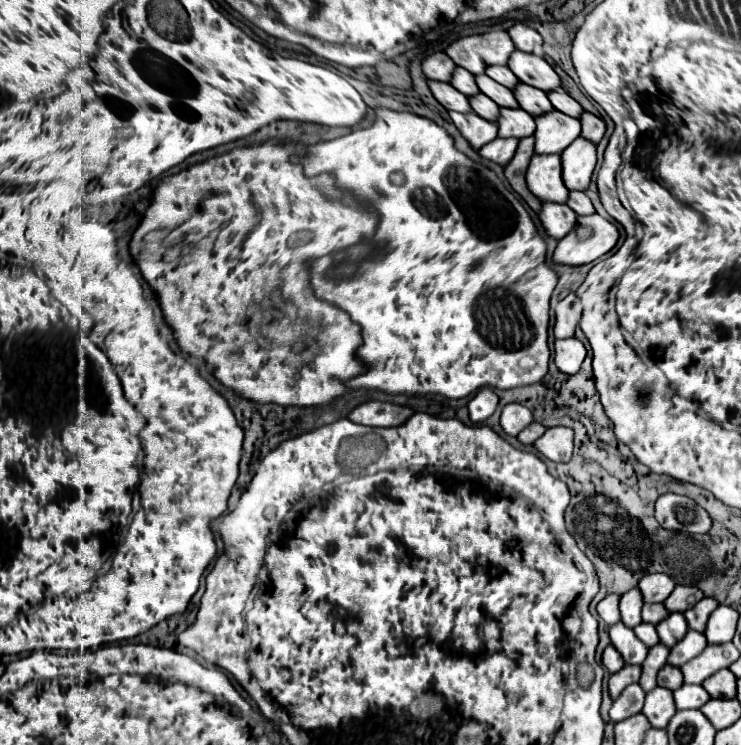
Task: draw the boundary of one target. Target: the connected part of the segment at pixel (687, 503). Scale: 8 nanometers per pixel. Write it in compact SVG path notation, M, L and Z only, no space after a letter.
M664 494L656 500L656 520L666 530L682 530L690 534L704 534L710 530L712 520L704 508L694 500L678 494Z

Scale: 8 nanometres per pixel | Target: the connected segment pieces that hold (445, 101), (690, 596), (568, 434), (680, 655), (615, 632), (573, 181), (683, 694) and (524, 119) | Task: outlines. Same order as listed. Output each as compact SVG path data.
M430 82L428 84L432 96L436 96L436 100L446 108L446 110L454 110L454 112L472 112L468 98L464 94L460 94L458 90L454 90L448 82Z
M676 586L672 590L672 594L664 600L664 606L668 608L668 612L686 612L702 598L704 598L704 594L694 586Z
M556 426L556 428L548 428L536 442L536 450L546 456L552 462L568 462L572 458L572 436L574 432L570 428L564 426Z
M688 630L686 636L670 650L670 656L668 656L668 664L672 666L682 666L686 664L688 660L696 658L704 648L706 648L706 636L702 632L696 632L696 630Z
M618 622L618 624L610 626L608 636L610 636L610 644L622 654L626 664L638 664L640 666L644 662L648 648L636 638L634 630L630 630L622 622Z
M576 138L562 154L562 180L568 190L586 190L596 166L596 146Z
M690 684L680 686L680 688L674 690L672 694L674 694L674 702L676 702L676 708L678 708L678 710L702 708L702 706L710 700L708 692L706 692L702 686L690 686Z
M502 108L500 110L500 116L496 120L496 126L498 126L498 136L500 138L526 138L526 136L532 136L534 134L534 118L524 112L522 108Z

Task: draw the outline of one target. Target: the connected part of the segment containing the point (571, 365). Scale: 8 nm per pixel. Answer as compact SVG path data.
M566 338L556 340L556 352L554 362L560 372L564 374L576 374L586 358L586 348L578 338Z

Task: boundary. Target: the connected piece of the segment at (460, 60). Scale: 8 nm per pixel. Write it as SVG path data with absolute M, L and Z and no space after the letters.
M504 30L478 34L478 36L466 36L452 42L444 50L444 54L456 66L472 72L474 76L484 72L484 66L506 64L512 52L514 52L514 44L508 32Z

